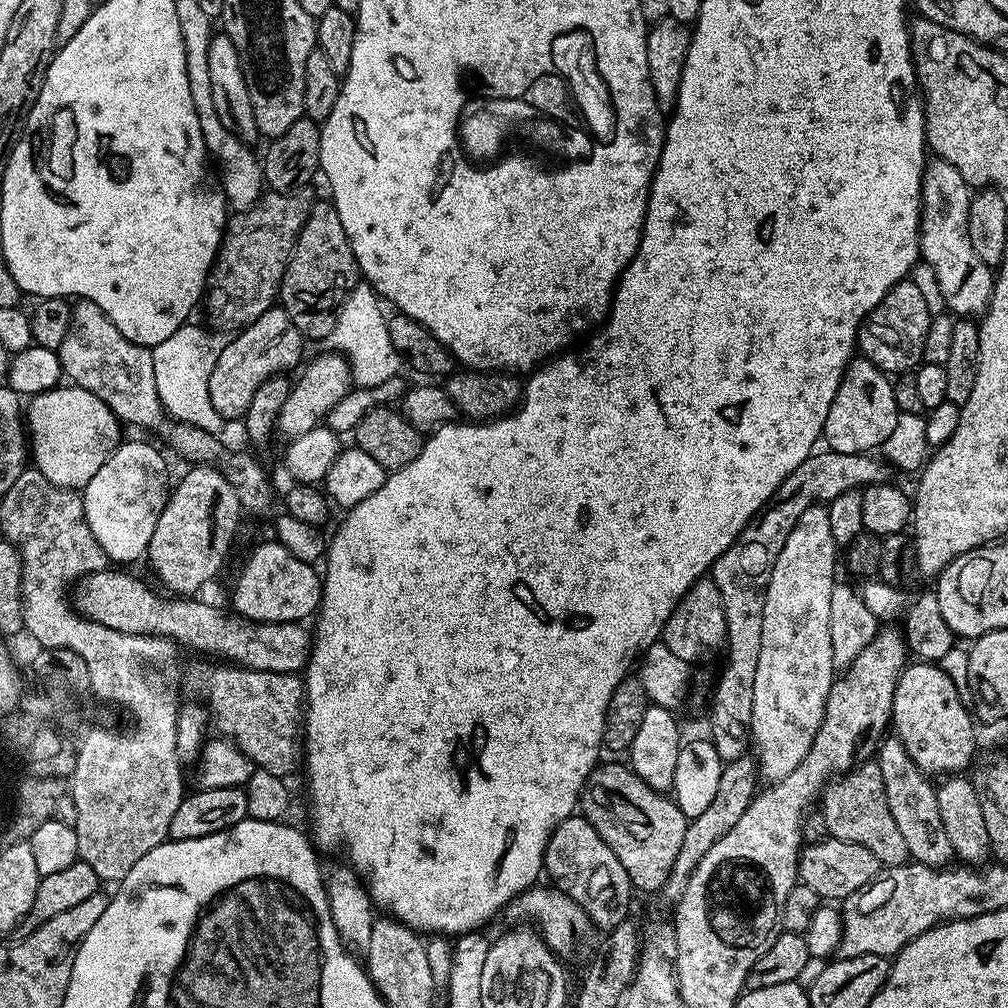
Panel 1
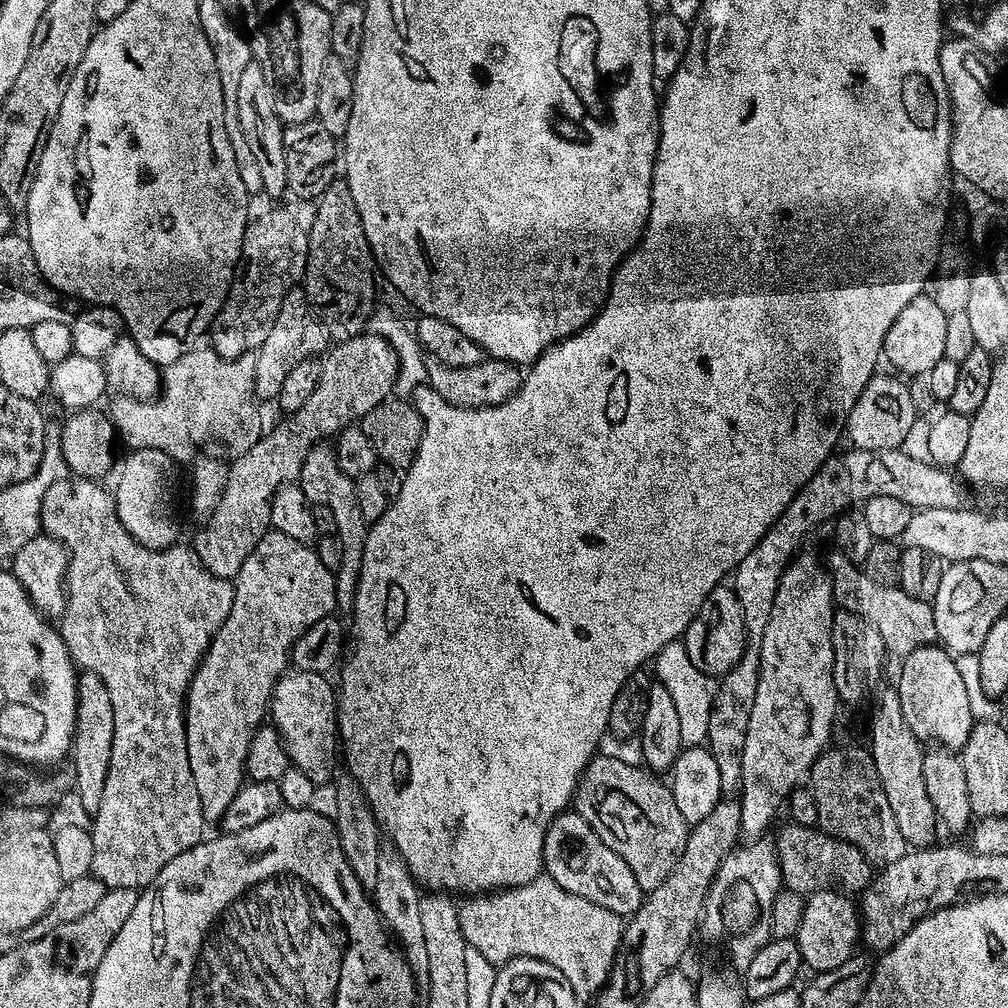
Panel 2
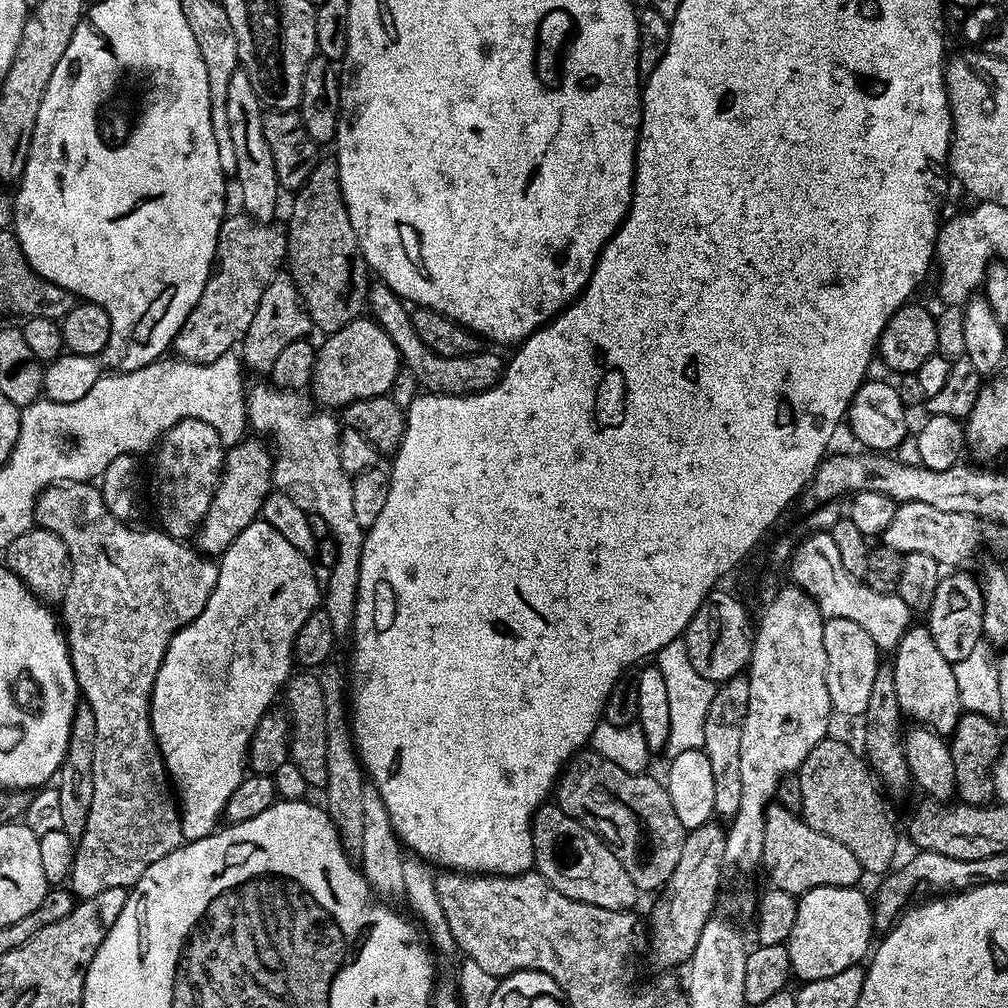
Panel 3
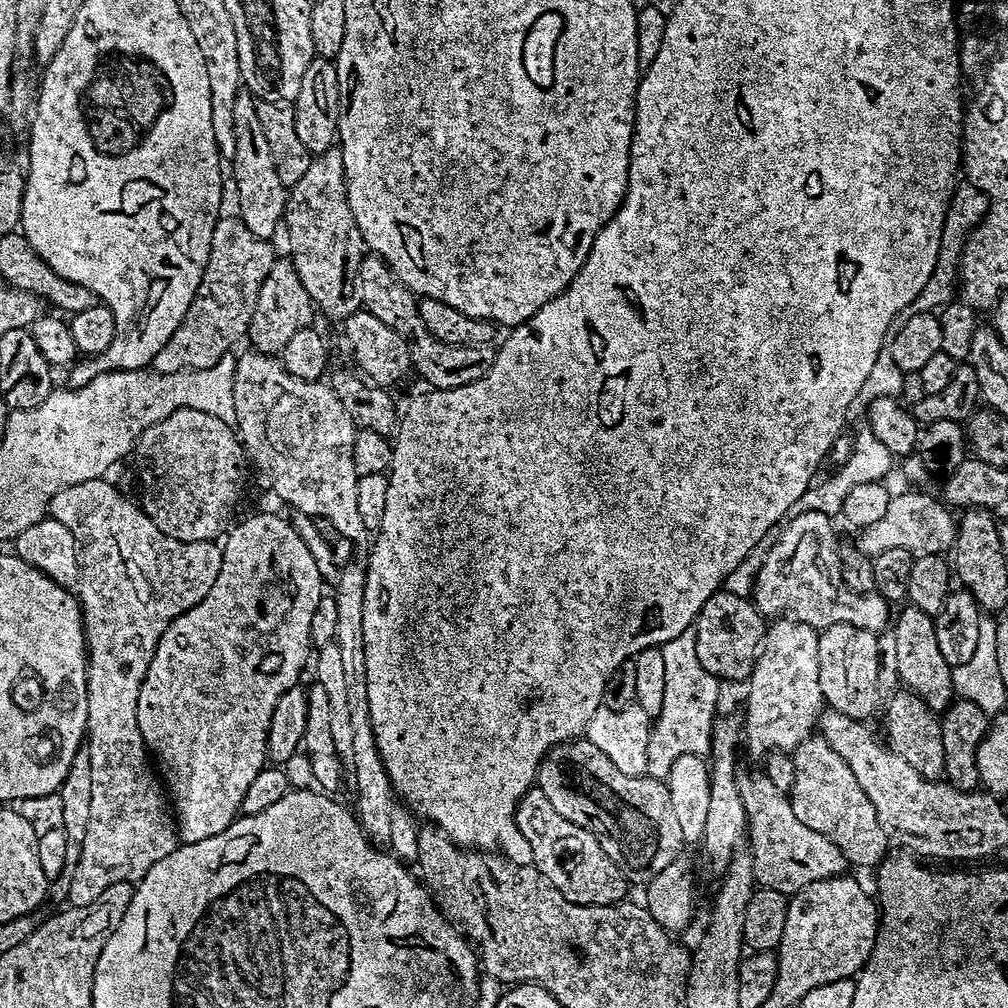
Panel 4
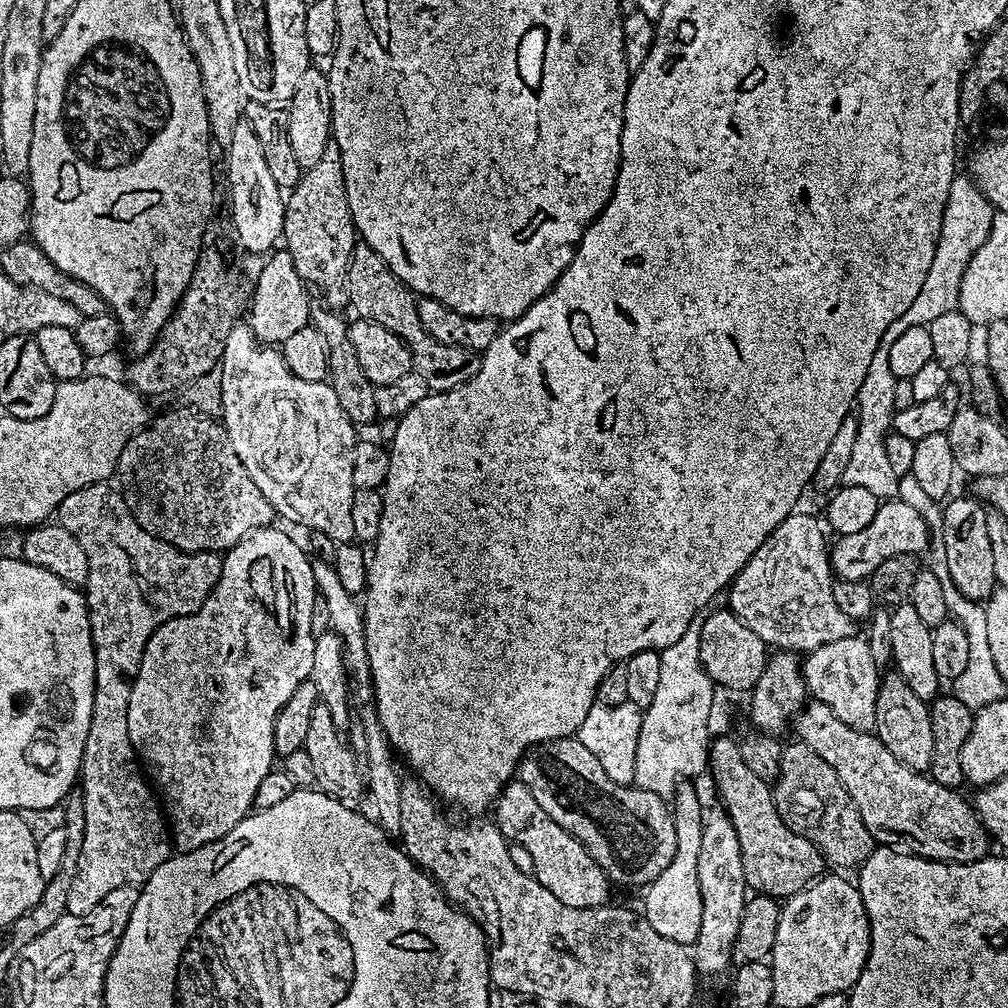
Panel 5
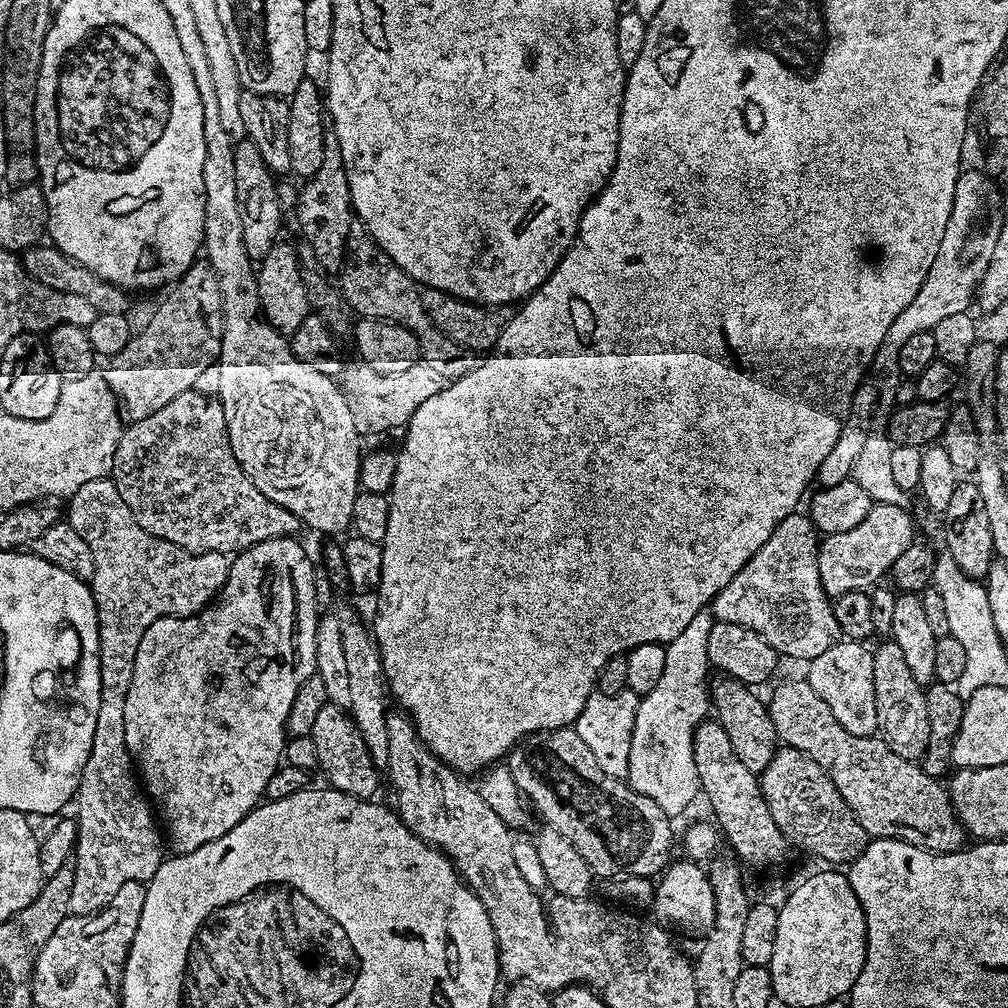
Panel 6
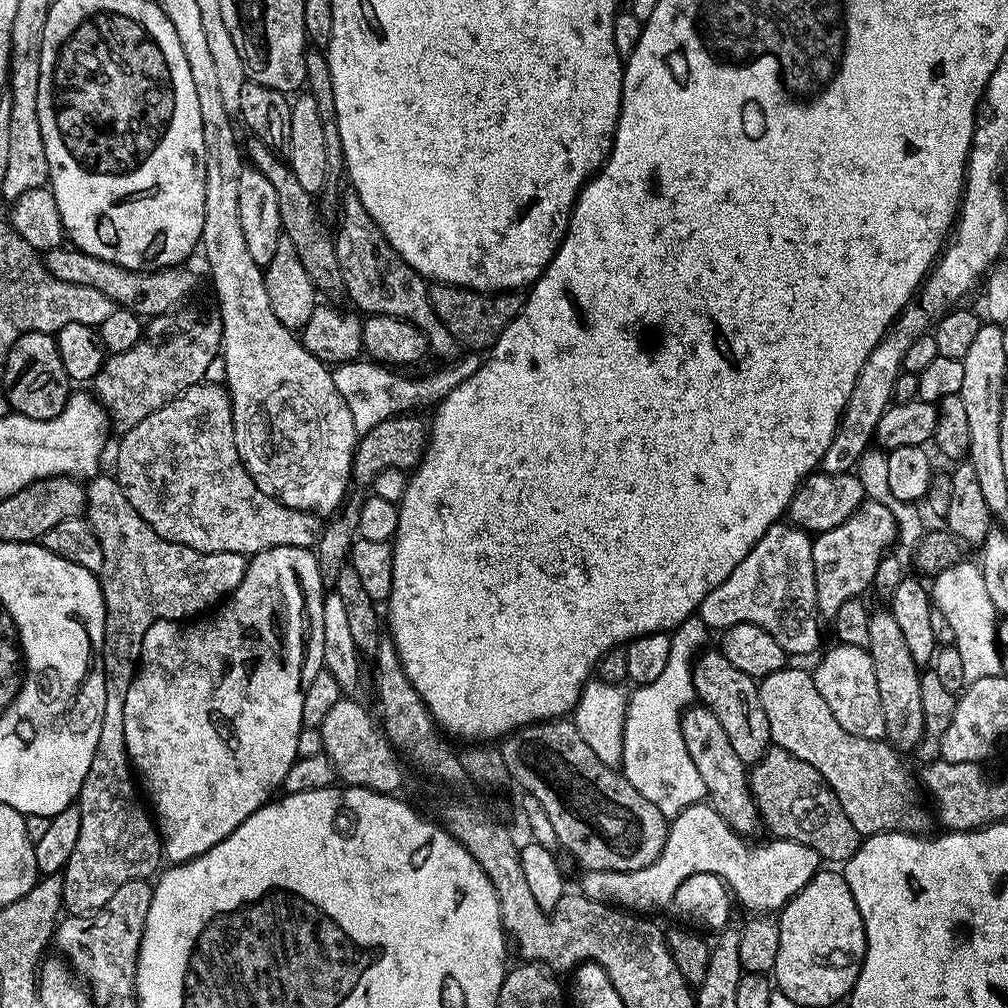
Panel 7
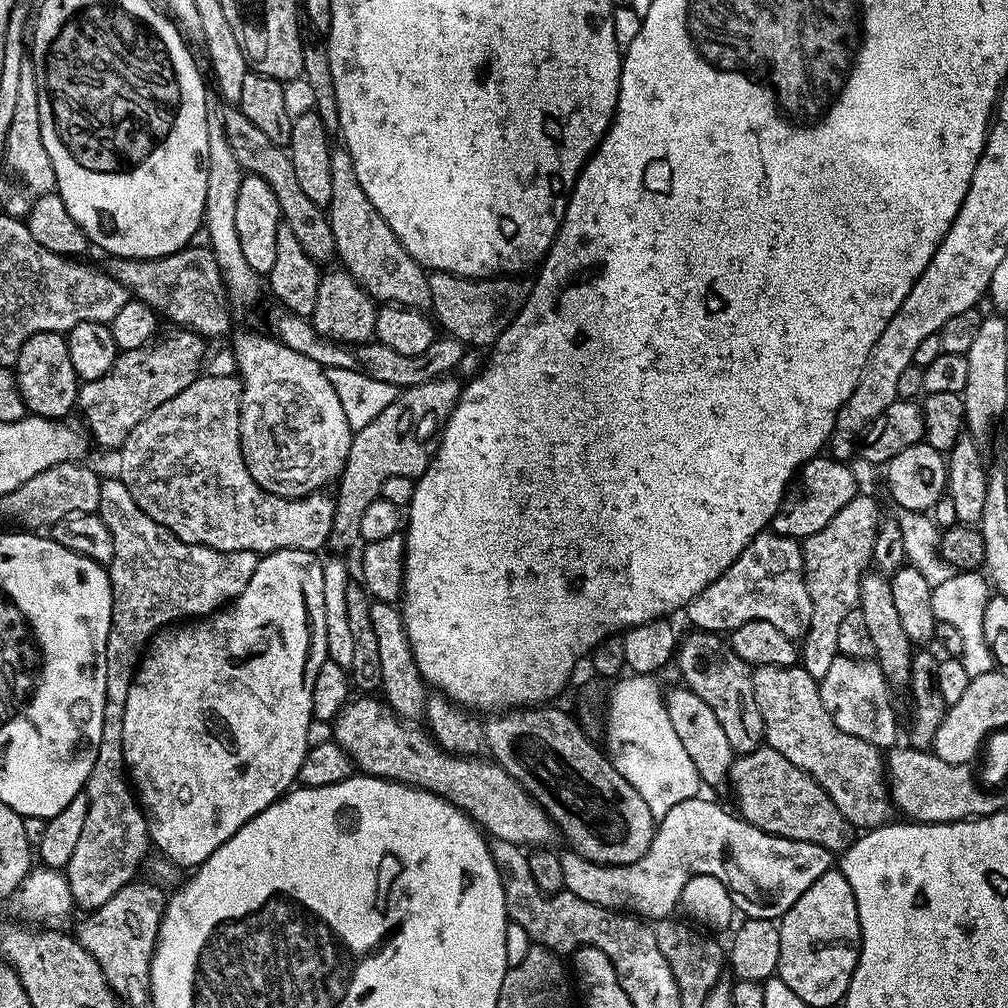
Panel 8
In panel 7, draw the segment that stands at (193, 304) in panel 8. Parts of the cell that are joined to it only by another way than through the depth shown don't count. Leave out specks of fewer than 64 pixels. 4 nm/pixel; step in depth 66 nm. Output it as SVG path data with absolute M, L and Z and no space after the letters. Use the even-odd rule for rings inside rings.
M71 246L47 249L46 263L54 278L62 282L74 282L78 286L94 286L94 290L102 290L102 294L106 294L113 305L128 308L141 318L167 316L177 311L183 305L180 303L192 292L192 276L183 272L185 269L180 266L132 272L129 268L99 260Z

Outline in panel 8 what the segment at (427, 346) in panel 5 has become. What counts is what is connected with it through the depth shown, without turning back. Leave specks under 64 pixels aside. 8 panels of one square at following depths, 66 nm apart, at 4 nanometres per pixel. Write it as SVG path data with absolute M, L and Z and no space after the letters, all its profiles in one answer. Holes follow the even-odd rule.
M333 147L330 154L330 202L326 209L330 230L336 243L335 255L345 271L361 284L373 300L381 305L398 304L405 308L428 310L432 307L429 273L398 242L394 230L386 226L386 218L374 210L374 202L366 198L362 182L354 170L354 158L348 149Z

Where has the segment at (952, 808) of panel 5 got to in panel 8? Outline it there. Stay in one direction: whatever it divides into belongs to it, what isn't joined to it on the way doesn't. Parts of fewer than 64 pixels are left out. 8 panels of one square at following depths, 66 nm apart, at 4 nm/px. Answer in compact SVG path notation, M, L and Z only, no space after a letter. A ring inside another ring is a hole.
M759 666L753 671L752 680L754 699L765 723L767 747L778 750L782 758L814 777L853 828L871 830L889 823L894 816L894 805L888 795L886 760L881 749L834 726L834 718L822 706L816 679L799 666Z

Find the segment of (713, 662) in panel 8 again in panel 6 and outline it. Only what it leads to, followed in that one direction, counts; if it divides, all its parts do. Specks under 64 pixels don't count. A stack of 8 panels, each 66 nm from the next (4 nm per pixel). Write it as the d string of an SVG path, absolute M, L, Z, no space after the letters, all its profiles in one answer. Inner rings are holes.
M725 676L716 679L711 681L709 687L710 702L715 717L729 735L730 746L733 747L738 762L741 762L746 770L759 776L773 761L776 749L780 746L779 736L774 730L772 719L769 718L767 705L752 693L755 691L736 679Z

